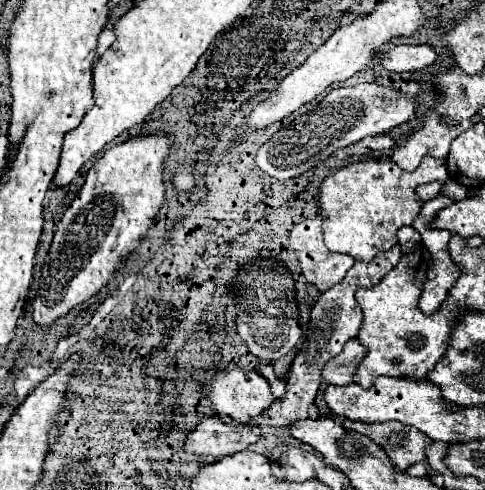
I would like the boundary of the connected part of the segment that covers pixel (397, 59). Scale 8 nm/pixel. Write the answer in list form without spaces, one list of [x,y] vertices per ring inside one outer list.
[[[428,44],[392,46],[382,58],[382,66],[394,72],[416,72],[416,70],[424,70],[426,66],[434,66],[440,62],[442,58],[438,50]]]

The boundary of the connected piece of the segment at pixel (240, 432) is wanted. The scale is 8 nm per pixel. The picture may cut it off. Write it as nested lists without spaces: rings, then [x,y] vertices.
[[[204,418],[196,430],[184,440],[184,450],[194,454],[212,456],[214,460],[242,452],[248,444],[260,438],[258,428],[244,428],[240,422],[222,420],[222,418]]]

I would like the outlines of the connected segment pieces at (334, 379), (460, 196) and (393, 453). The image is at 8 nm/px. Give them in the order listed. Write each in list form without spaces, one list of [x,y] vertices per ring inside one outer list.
[[[352,338],[338,356],[328,360],[328,364],[322,370],[322,378],[326,380],[326,384],[348,386],[354,382],[356,368],[362,360],[364,360],[364,346],[358,338]]]
[[[448,180],[448,182],[442,184],[442,192],[440,192],[440,194],[450,196],[452,200],[460,202],[460,200],[464,200],[464,198],[468,196],[468,190],[466,190],[466,186],[462,186],[462,184],[454,182],[454,180]]]
[[[346,418],[342,426],[346,430],[354,430],[358,434],[368,436],[376,444],[386,448],[390,460],[400,470],[406,470],[420,460],[426,462],[426,448],[432,444],[432,440],[426,434],[422,434],[418,428],[412,428],[402,422],[368,424],[368,422],[354,422]]]

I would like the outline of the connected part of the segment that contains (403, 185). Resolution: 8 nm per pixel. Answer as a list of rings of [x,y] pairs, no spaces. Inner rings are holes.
[[[428,156],[420,162],[416,172],[406,172],[406,170],[398,168],[394,162],[376,162],[376,160],[358,162],[358,164],[350,164],[348,168],[340,168],[338,172],[330,174],[318,190],[320,212],[326,216],[326,220],[324,220],[324,242],[326,242],[326,246],[330,250],[350,254],[352,258],[364,260],[364,262],[372,260],[378,252],[390,250],[398,242],[396,240],[398,228],[412,224],[412,220],[420,212],[422,204],[416,200],[416,194],[414,194],[416,186],[424,184],[424,182],[432,182],[432,180],[444,182],[448,178],[450,178],[450,174],[446,170],[446,162],[436,160],[436,158],[428,158]]]

